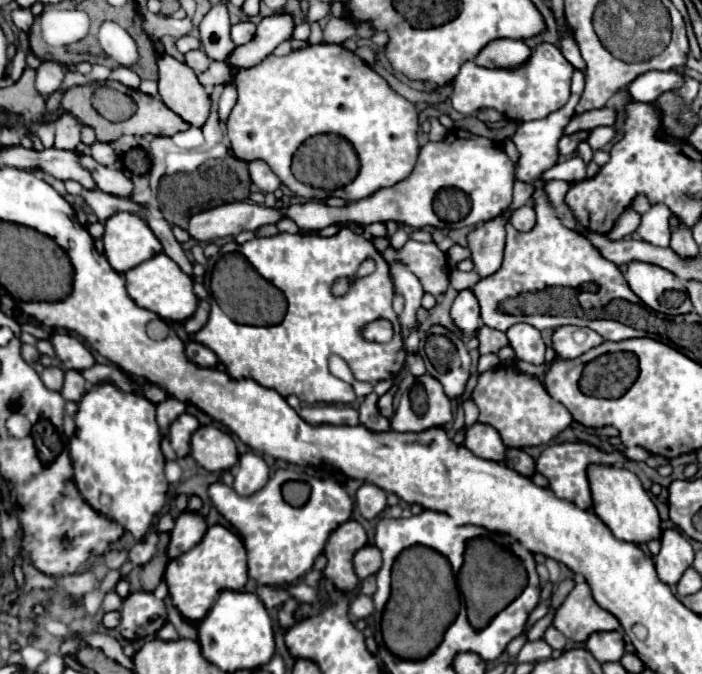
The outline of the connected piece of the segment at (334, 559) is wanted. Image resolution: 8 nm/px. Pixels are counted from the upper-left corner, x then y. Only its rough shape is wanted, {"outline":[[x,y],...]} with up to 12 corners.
{"outline":[[348,520],[324,548],[324,576],[346,592],[360,582],[352,556],[366,544],[364,528]]}

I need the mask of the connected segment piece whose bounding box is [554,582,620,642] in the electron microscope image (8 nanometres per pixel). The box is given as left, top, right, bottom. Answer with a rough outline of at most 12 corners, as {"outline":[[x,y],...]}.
{"outline":[[578,582],[554,614],[570,640],[612,632],[620,622]]}

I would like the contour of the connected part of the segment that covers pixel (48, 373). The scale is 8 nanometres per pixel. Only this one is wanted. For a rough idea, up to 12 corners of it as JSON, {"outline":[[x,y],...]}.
{"outline":[[60,366],[44,368],[46,388],[60,392],[64,370]]}

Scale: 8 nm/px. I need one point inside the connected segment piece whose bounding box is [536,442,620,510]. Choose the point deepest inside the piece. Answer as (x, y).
(564, 465)

